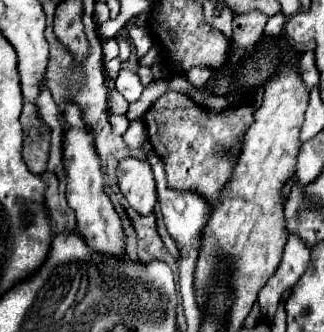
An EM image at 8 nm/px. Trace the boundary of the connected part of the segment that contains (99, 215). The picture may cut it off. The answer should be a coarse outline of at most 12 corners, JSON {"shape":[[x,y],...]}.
{"shape":[[62,118],[68,204],[92,250],[124,258],[124,230],[104,192],[94,136]]}

